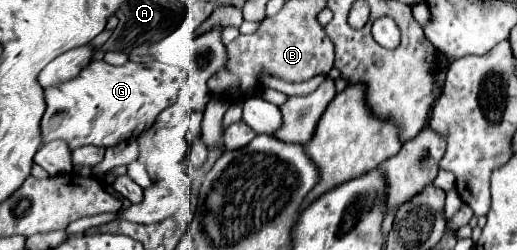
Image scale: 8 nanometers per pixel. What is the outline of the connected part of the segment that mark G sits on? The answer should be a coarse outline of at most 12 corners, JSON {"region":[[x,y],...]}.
{"region":[[91,61],[45,89],[43,143],[111,147],[177,101],[183,69]]}

